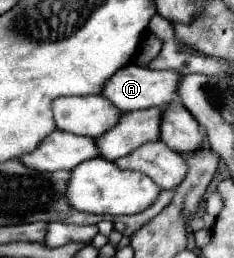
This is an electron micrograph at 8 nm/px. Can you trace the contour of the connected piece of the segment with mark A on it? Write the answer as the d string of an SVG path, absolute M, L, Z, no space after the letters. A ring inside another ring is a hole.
M129 64L115 72L103 86L101 96L107 98L117 110L121 112L131 112L131 110L143 110L143 108L153 108L153 106L165 106L177 98L175 88L177 88L177 78L181 74L175 70L149 70L137 64Z

